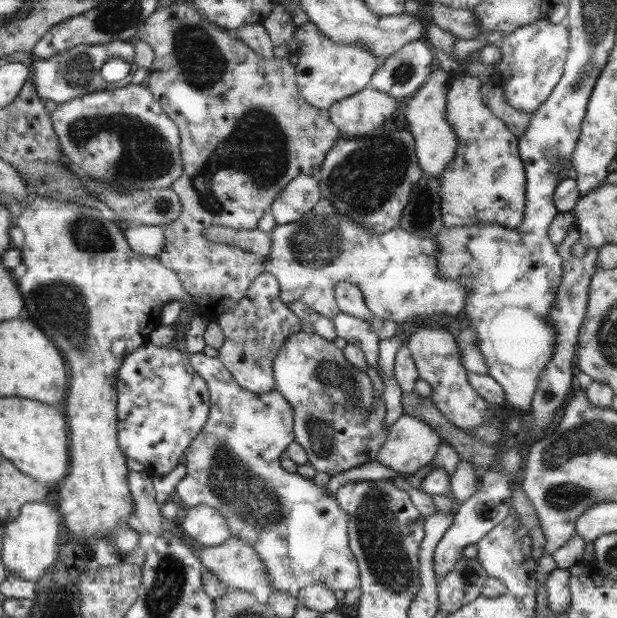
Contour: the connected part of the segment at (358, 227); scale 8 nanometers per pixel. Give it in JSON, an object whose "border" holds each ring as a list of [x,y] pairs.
{"border":[[[321,199],[319,203],[309,212],[306,212],[299,220],[289,224],[276,224],[272,228],[271,252],[263,258],[264,272],[271,273],[277,279],[280,286],[280,299],[289,306],[292,302],[300,300],[316,313],[326,316],[336,330],[336,336],[345,338],[348,343],[355,344],[364,352],[368,364],[378,370],[379,360],[379,337],[373,331],[371,323],[365,319],[341,312],[336,303],[335,285],[338,282],[351,282],[361,290],[366,305],[371,314],[378,319],[393,320],[397,324],[409,322],[410,320],[422,320],[433,318],[433,316],[455,316],[461,312],[468,286],[462,282],[462,278],[445,280],[438,274],[438,256],[440,248],[438,242],[431,238],[415,236],[400,225],[394,226],[383,234],[370,232],[364,224],[355,222],[348,216],[343,216],[335,211],[329,200]]]}

